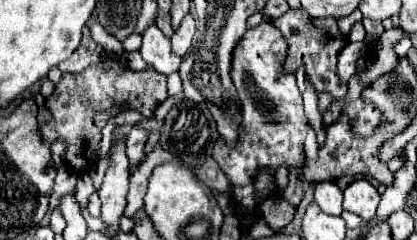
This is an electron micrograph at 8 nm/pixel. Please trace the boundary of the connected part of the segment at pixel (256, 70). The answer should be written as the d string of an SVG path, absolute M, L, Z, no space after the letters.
M262 21L258 27L246 31L244 39L234 49L232 61L232 81L238 89L238 97L242 103L244 131L234 149L226 147L220 139L214 147L214 159L220 169L226 173L228 181L234 189L234 199L244 205L248 211L256 211L258 203L254 197L252 177L258 167L268 167L276 171L282 163L298 165L302 155L302 143L306 137L306 113L302 107L302 93L296 85L296 73L286 73L282 69L286 61L286 41L282 33L274 27L272 21Z

